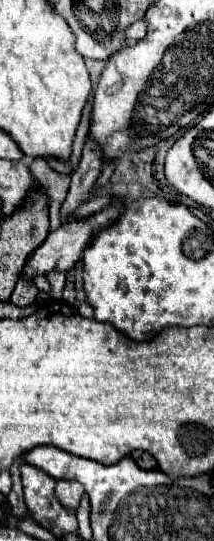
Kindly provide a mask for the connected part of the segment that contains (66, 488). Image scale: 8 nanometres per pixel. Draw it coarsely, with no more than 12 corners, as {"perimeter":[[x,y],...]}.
{"perimeter":[[56,481],[56,499],[76,509],[84,487],[80,483]]}

